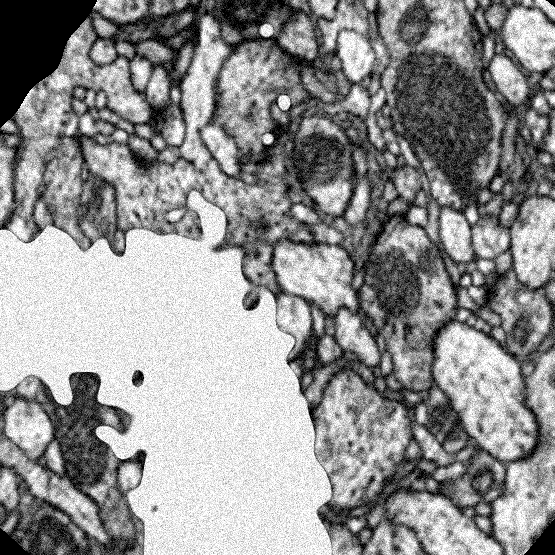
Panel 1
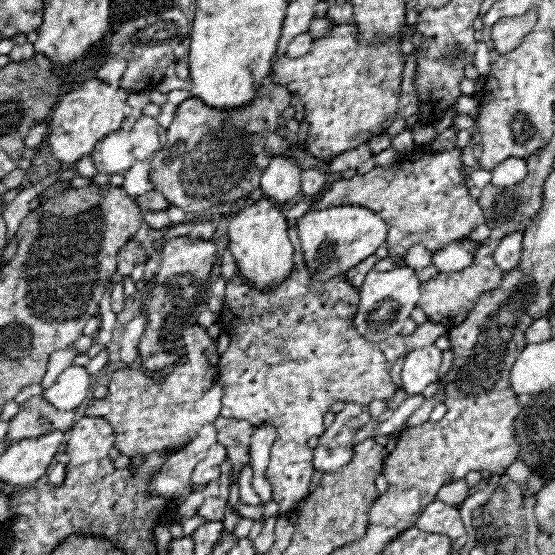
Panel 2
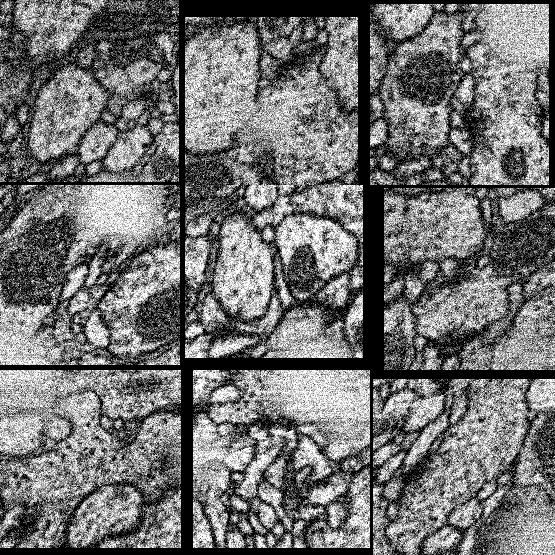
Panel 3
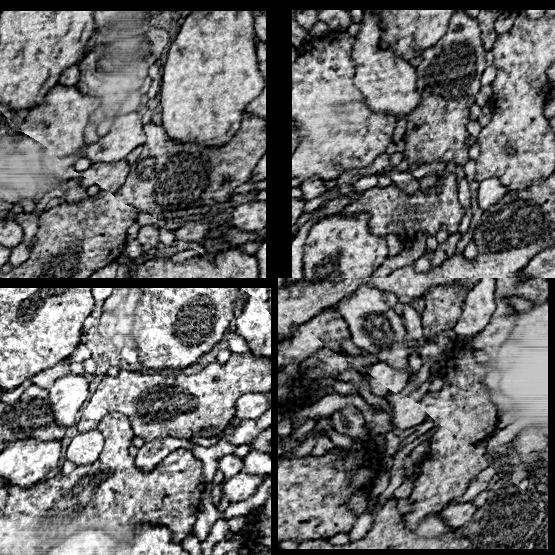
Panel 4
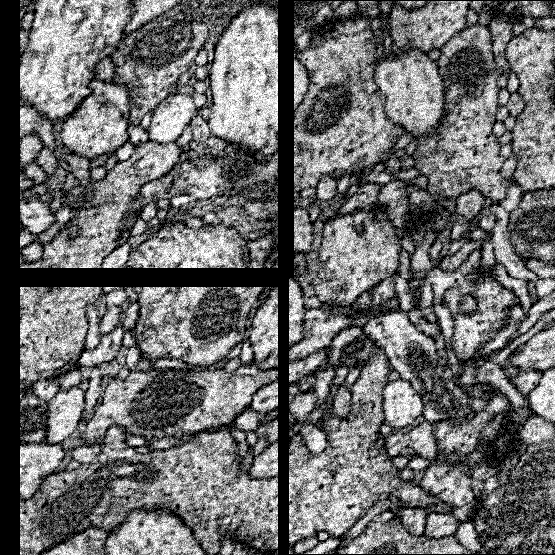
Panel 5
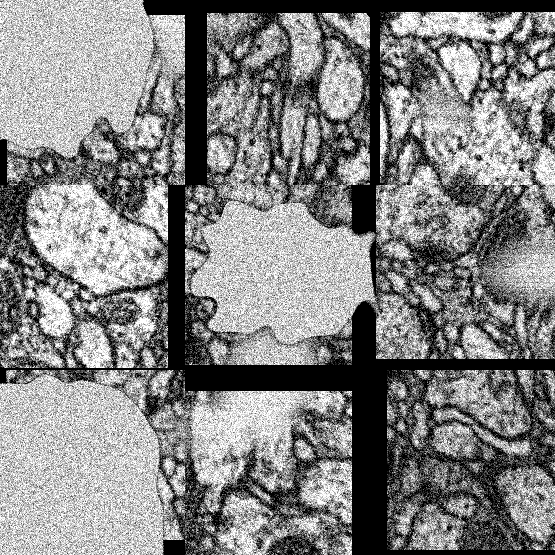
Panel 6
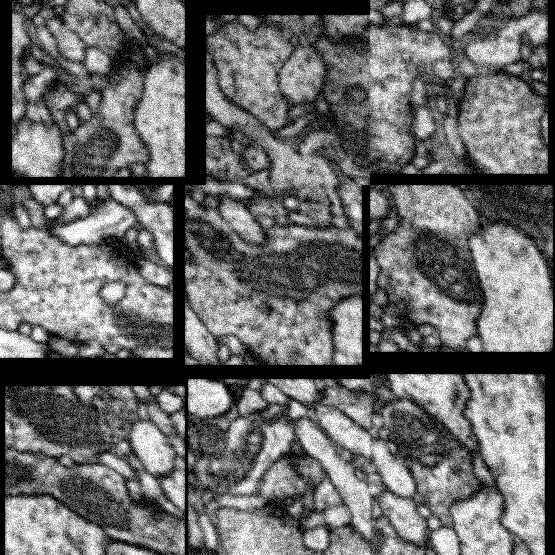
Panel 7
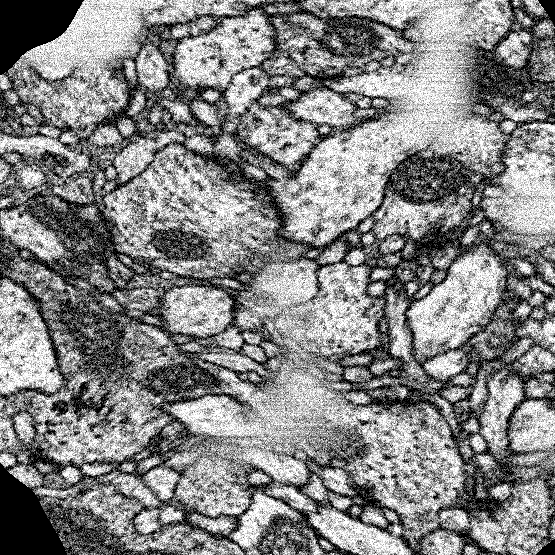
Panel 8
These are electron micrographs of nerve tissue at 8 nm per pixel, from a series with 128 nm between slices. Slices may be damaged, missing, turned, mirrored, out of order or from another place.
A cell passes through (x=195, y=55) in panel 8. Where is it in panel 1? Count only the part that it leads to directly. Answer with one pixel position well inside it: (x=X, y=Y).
(x=541, y=236)

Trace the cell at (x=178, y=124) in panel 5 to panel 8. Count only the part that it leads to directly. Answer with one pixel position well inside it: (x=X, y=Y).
(x=382, y=84)

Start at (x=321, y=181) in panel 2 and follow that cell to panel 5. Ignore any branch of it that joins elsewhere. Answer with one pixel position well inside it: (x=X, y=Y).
(x=326, y=189)

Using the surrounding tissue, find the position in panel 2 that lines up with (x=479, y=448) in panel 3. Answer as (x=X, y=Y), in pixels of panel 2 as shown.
(x=462, y=432)

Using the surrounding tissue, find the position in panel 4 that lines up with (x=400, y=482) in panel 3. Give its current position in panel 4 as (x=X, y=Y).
(x=406, y=467)

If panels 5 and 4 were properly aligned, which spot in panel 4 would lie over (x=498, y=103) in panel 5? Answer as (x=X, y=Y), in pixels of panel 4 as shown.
(x=479, y=102)

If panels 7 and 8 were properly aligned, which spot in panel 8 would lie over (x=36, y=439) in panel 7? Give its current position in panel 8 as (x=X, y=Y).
(x=73, y=261)

